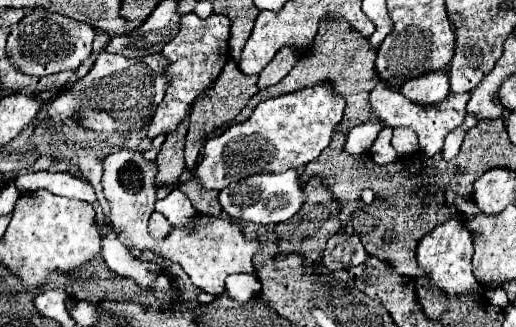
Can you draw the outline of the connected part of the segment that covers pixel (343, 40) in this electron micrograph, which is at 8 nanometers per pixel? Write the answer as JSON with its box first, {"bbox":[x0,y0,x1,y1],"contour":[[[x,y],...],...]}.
{"bbox":[233,18,385,130],"contour":[[[339,18],[339,20],[323,20],[319,24],[319,32],[311,44],[313,48],[309,48],[301,58],[299,62],[293,66],[293,70],[281,80],[277,82],[275,86],[269,86],[265,90],[259,90],[251,100],[249,104],[241,110],[241,114],[233,120],[233,122],[245,122],[249,120],[251,112],[255,110],[257,104],[261,104],[263,100],[269,100],[269,98],[277,98],[281,94],[289,94],[289,92],[295,92],[305,87],[311,87],[311,84],[317,84],[317,82],[333,82],[335,84],[335,92],[341,94],[345,100],[347,100],[347,108],[345,108],[345,116],[343,116],[343,122],[341,122],[341,130],[351,130],[363,122],[377,122],[379,118],[373,114],[371,106],[369,106],[369,92],[377,86],[377,84],[385,84],[377,70],[375,70],[375,58],[377,58],[377,50],[369,46],[369,38],[361,36],[359,32],[355,32],[347,20]]]}

